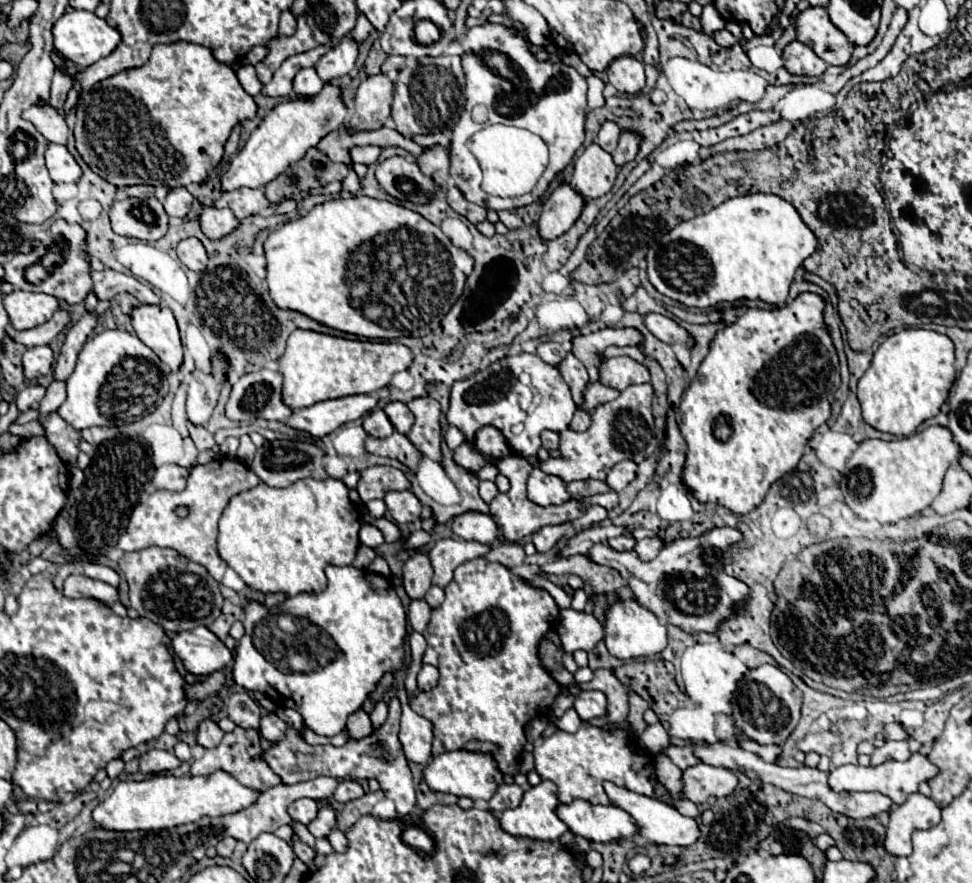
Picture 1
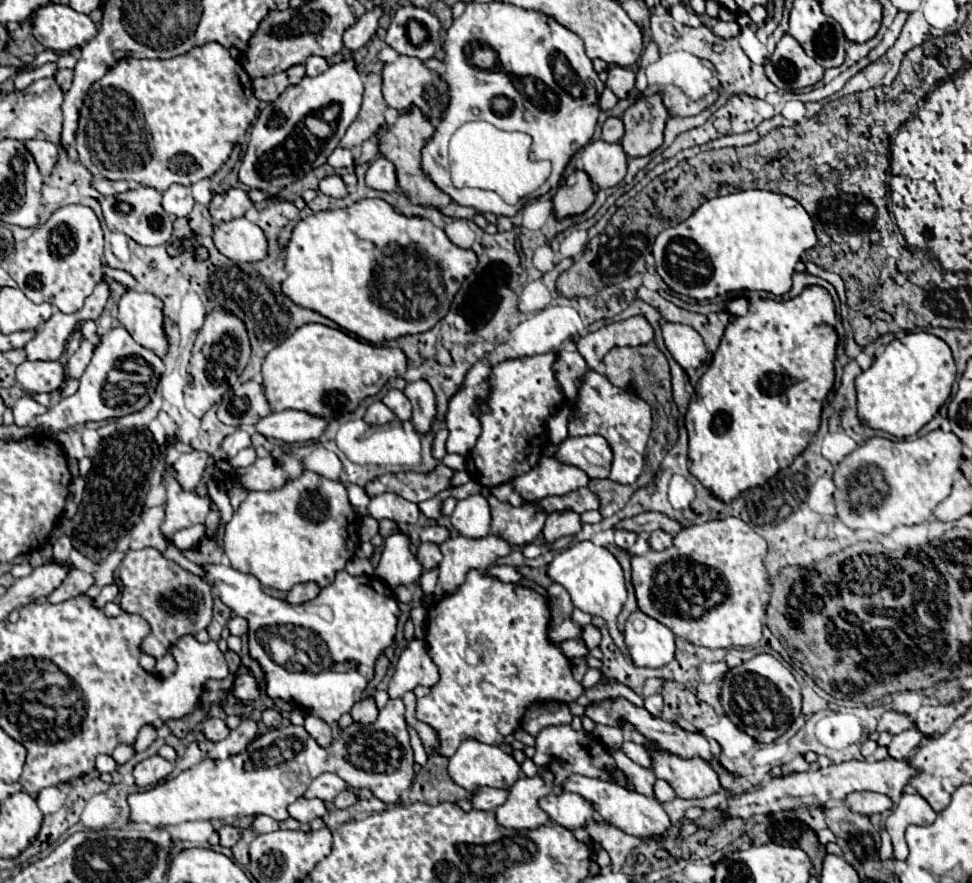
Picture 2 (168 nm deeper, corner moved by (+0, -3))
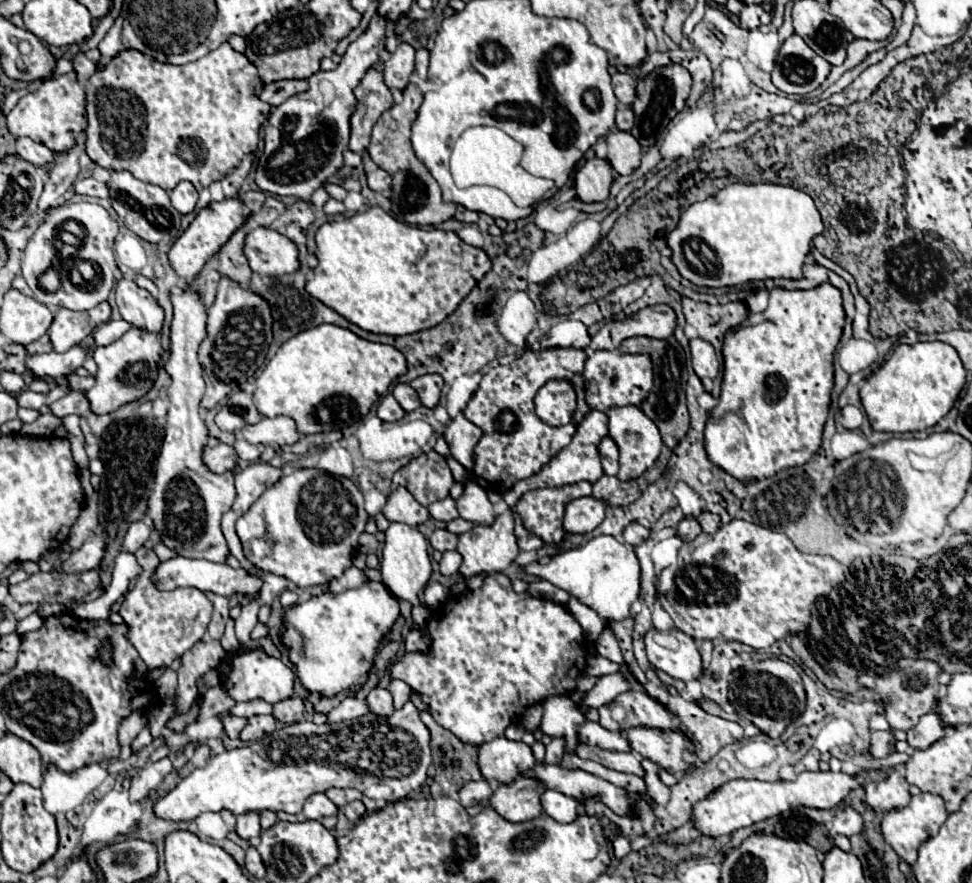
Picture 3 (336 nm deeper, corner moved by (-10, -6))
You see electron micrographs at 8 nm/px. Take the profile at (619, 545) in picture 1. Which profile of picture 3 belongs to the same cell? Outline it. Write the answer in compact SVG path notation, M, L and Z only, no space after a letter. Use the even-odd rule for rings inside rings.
M631 522L625 530L623 530L623 540L625 544L631 544L631 546L637 546L641 544L643 540L649 538L649 530L637 522Z

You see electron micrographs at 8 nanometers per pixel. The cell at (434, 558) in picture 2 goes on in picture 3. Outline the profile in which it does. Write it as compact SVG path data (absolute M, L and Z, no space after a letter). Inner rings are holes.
M435 530L433 536L429 538L429 544L433 546L433 550L439 552L447 552L447 550L455 550L457 546L457 536L447 532L447 530Z

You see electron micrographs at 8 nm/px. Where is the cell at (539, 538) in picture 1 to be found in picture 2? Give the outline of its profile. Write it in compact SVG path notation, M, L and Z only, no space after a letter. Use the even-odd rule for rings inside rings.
M555 511L547 517L545 527L543 527L543 535L545 535L547 543L553 543L559 537L579 533L581 527L583 527L583 523L581 523L579 513L575 513L575 511Z

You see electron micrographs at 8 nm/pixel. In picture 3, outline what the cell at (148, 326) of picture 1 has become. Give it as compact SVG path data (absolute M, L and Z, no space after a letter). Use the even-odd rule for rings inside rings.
M123 278L115 288L115 300L123 320L139 330L151 330L151 334L161 334L163 328L163 308L157 300L143 288L139 288L131 278Z

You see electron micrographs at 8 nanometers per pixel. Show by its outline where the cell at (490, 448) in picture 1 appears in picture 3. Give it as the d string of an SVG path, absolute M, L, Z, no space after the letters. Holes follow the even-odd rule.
M547 348L547 350L527 350L523 356L513 360L507 366L497 366L489 374L483 376L479 390L469 400L469 406L463 410L465 418L477 424L483 430L483 438L475 446L475 468L473 478L483 486L487 492L503 494L507 492L515 482L529 478L531 474L537 474L559 450L563 450L571 436L575 434L575 428L579 426L581 418L591 410L585 402L585 386L583 386L583 362L585 352L575 348ZM549 380L567 380L573 382L577 388L577 410L569 424L565 426L549 426L541 422L541 418L535 414L533 398L539 392L543 384ZM501 412L513 412L515 430L501 432L497 426L497 418Z

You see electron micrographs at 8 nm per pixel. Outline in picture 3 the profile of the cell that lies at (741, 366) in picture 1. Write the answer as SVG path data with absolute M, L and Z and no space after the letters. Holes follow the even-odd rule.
M821 284L821 286L811 288L811 290L773 288L769 292L769 306L767 306L767 310L763 314L749 314L749 318L741 326L731 328L727 332L727 338L725 338L725 344L723 344L721 396L719 396L719 404L709 412L709 420L707 420L707 426L705 426L705 452L707 452L707 458L715 466L725 470L727 474L737 478L739 482L755 482L755 480L771 478L779 470L787 470L791 466L803 466L803 462L807 462L817 452L817 448L821 446L823 426L825 426L825 420L827 420L827 414L829 414L831 390L835 386L833 356L835 356L835 348L837 348L839 340L841 340L843 326L845 326L845 312L843 312L843 306L841 306L841 292L835 286L831 286L831 284Z

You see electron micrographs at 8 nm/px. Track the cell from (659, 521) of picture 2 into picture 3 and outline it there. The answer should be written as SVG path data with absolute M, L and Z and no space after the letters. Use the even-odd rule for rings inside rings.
M701 512L701 514L693 516L693 518L699 518L699 524L701 524L703 530L709 532L709 534L719 528L719 516L715 516L715 514L711 514L711 512Z

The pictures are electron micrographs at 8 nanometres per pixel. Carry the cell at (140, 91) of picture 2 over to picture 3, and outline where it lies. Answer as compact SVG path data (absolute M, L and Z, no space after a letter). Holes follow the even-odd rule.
M229 42L183 66L161 64L137 50L123 50L105 70L95 72L85 88L89 158L107 170L127 170L141 182L161 186L167 192L183 180L191 182L197 190L221 180L245 154L257 150L259 128L271 110L271 106L259 98L263 82L255 66L251 66L243 54L235 52Z

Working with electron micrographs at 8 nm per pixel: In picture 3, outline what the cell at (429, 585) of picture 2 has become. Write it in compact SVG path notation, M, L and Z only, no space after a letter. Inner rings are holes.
M445 552L441 562L439 562L439 570L443 576L453 576L461 566L461 554L459 552Z

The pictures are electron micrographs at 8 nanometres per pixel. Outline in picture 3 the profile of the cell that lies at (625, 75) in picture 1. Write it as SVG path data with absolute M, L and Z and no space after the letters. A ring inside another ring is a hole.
M617 72L613 76L613 90L615 90L615 96L619 98L619 102L631 104L635 100L635 88L637 88L637 80L631 74Z

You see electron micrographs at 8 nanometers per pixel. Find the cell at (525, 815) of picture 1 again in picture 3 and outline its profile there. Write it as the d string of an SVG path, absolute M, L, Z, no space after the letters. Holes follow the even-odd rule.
M519 776L513 784L505 786L501 784L495 794L491 796L489 804L503 816L507 818L509 822L527 822L531 818L537 818L543 814L543 808L541 808L541 794L547 790L547 786L543 786L543 782L539 782L539 778L527 778L527 776Z

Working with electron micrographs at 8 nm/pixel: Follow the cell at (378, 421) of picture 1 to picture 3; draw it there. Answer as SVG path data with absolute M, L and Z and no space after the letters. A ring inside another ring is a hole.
M385 396L377 408L377 416L383 420L383 422L397 422L405 416L405 410L397 404L397 400L393 396Z

